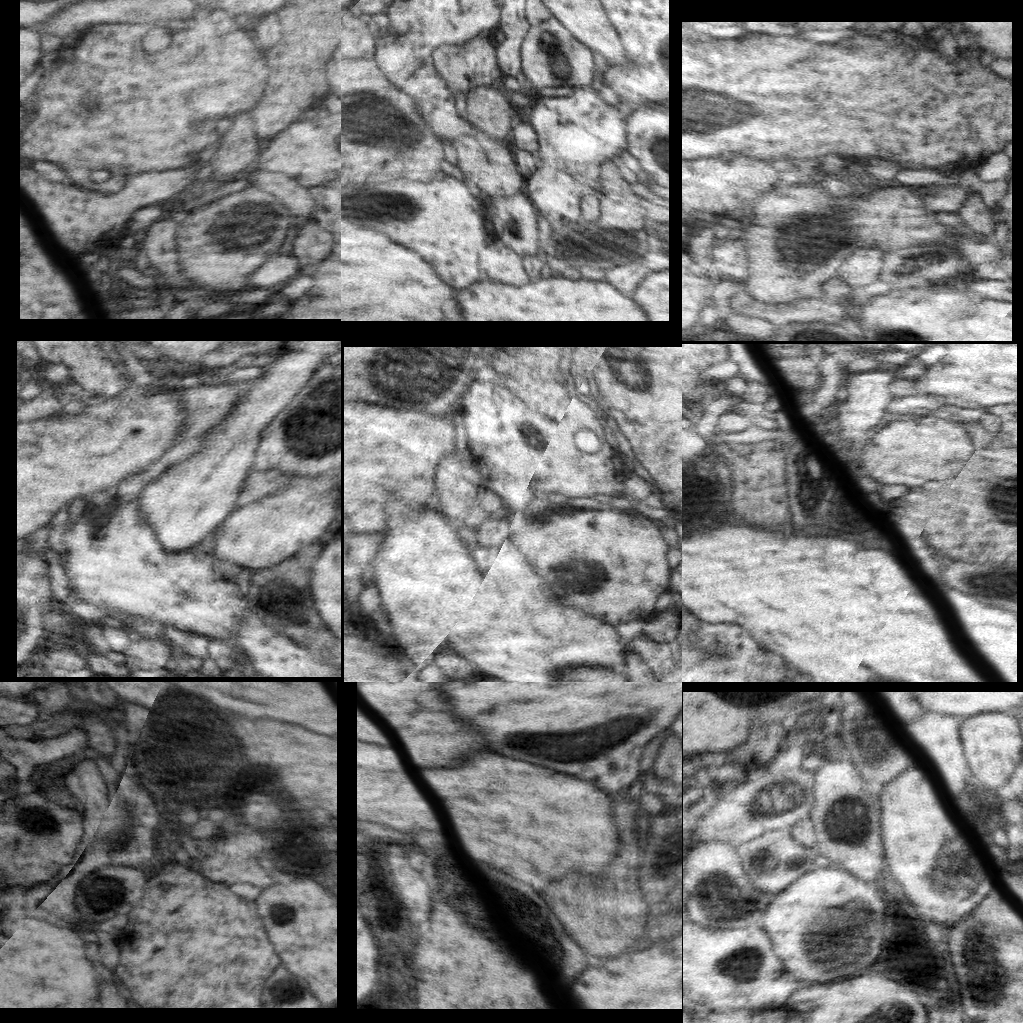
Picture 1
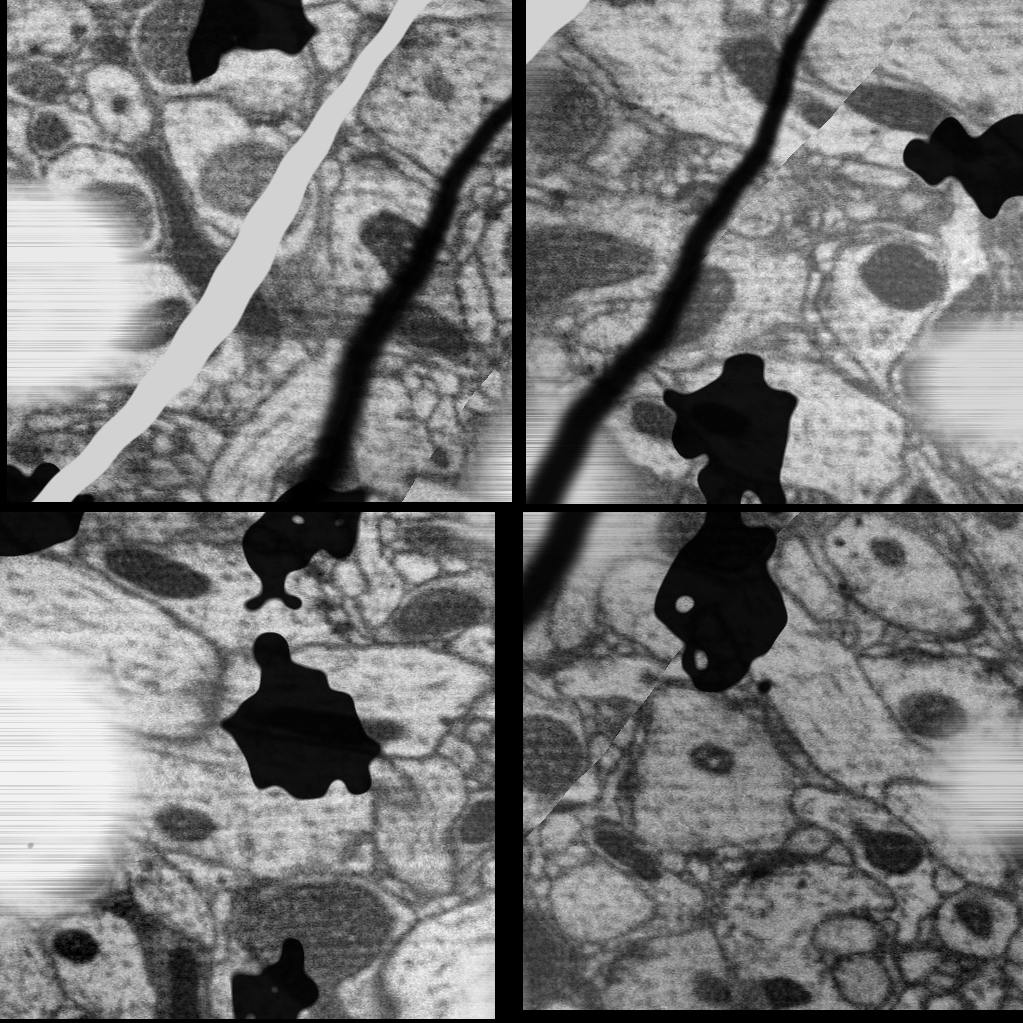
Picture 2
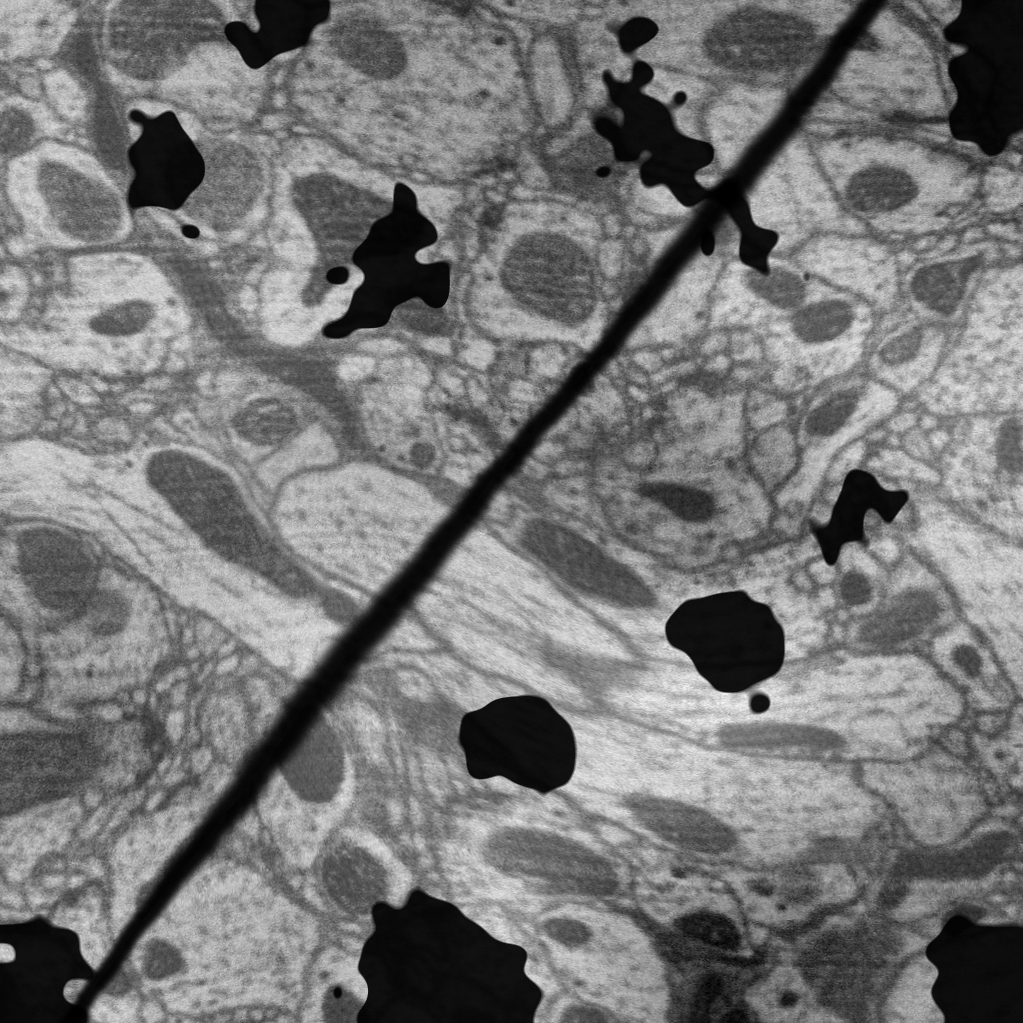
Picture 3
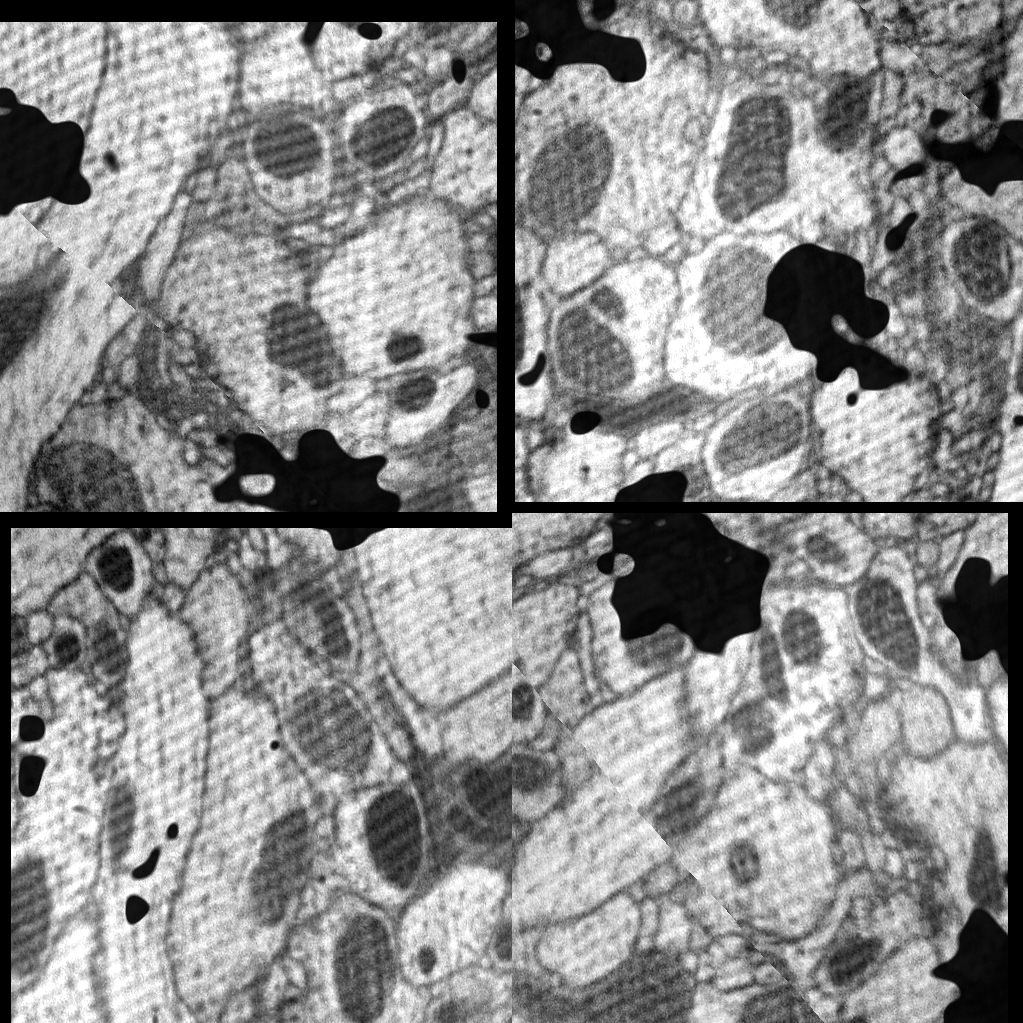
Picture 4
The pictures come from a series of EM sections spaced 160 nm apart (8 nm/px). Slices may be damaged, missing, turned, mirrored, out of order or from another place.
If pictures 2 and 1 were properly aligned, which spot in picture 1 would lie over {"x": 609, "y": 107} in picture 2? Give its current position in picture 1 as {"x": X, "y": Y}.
{"x": 33, "y": 600}

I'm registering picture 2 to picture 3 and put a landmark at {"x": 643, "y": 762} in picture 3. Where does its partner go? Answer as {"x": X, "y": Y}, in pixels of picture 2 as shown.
{"x": 145, "y": 746}

